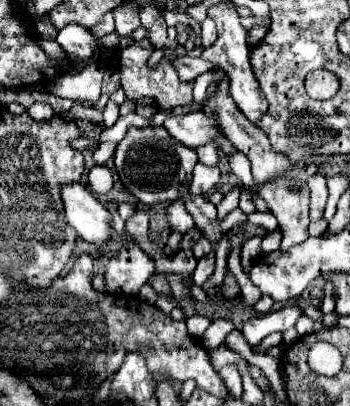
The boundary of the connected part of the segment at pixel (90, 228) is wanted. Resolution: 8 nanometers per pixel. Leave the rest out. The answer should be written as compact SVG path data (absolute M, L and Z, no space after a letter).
M64 184L60 194L66 218L82 240L100 246L112 238L114 228L110 212L88 192L84 184Z

